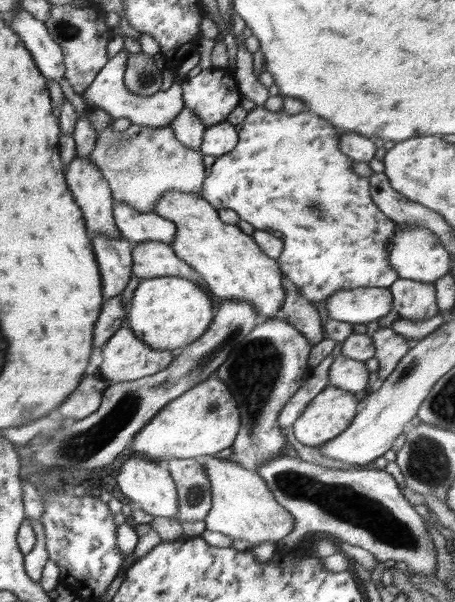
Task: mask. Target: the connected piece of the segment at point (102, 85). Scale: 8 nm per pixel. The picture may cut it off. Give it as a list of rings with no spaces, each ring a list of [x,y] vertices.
[[[123,48],[114,57],[108,59],[108,62],[100,69],[100,72],[96,75],[92,84],[82,92],[86,106],[94,106],[114,119],[129,118],[131,124],[140,124],[140,126],[148,126],[150,128],[168,127],[172,124],[172,120],[185,108],[182,81],[187,78],[188,72],[199,64],[200,53],[196,48],[190,50],[186,56],[186,60],[184,60],[178,69],[178,72],[180,72],[178,82],[173,82],[172,86],[168,88],[167,91],[156,91],[156,93],[150,96],[138,95],[126,88],[124,84],[126,56],[128,56],[128,51]]]

